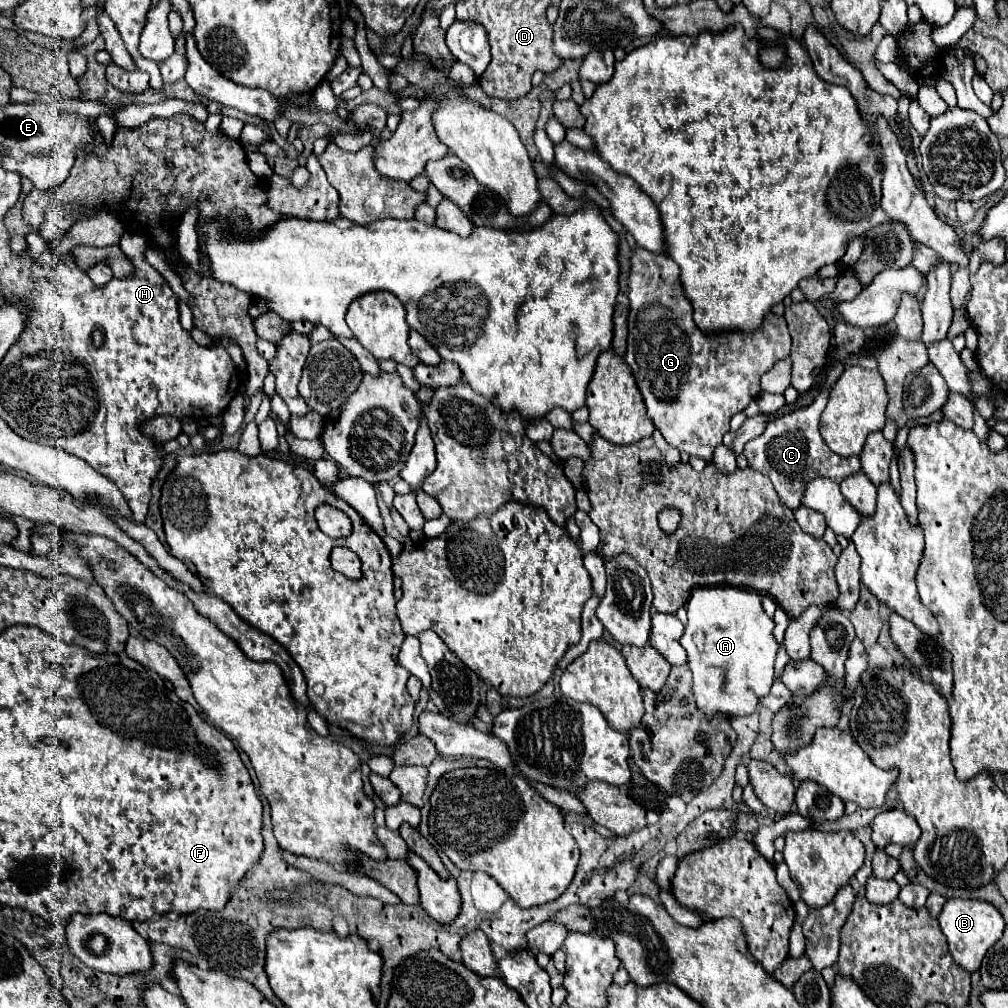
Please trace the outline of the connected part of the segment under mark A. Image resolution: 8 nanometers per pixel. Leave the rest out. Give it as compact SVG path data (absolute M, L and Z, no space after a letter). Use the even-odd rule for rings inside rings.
M695 587L691 599L687 601L689 623L681 637L681 645L687 651L687 665L693 673L693 695L697 707L707 715L723 713L729 717L751 715L763 695L771 691L773 685L773 661L779 651L779 643L773 637L773 619L765 615L761 605L761 595L755 591L739 587Z

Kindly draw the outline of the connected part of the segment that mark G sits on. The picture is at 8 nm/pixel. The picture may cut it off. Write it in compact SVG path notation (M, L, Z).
M637 245L631 253L631 271L629 271L629 277L627 277L627 285L629 285L629 317L627 317L627 323L629 323L629 337L627 337L627 355L625 355L625 361L627 365L631 367L633 371L633 377L637 381L637 387L643 395L643 401L647 405L647 415L649 419L653 421L655 429L661 431L663 439L675 447L679 453L687 453L689 457L701 457L705 461L711 461L713 459L713 453L715 453L715 447L721 445L723 441L723 435L729 431L729 421L735 413L743 411L749 403L755 401L755 395L761 393L761 375L767 373L777 361L785 359L791 351L791 335L787 331L787 323L783 317L777 317L775 313L767 315L767 319L763 321L763 329L759 329L755 335L703 335L697 327L695 327L695 321L691 317L691 305L687 303L687 299L683 299L683 295L679 295L679 267L675 263L671 263L671 259L663 257L663 255L657 255L657 253L651 253L647 249L643 249L641 245Z

